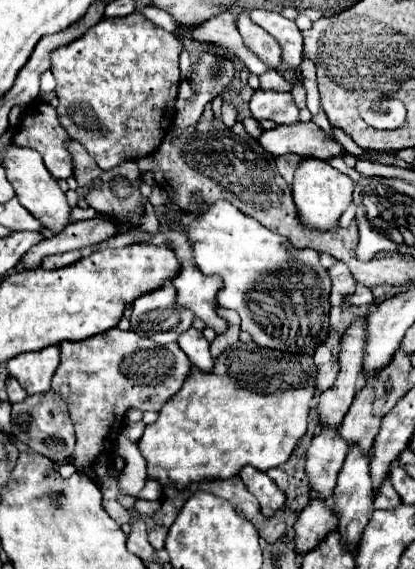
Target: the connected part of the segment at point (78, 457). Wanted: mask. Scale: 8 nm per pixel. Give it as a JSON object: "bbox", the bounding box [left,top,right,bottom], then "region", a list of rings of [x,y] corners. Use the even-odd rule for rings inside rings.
{"bbox":[51,329,189,525],"region":[[[109,329],[77,343],[61,343],[61,361],[53,375],[51,389],[57,391],[69,405],[71,421],[75,425],[77,445],[71,455],[71,465],[83,469],[103,493],[103,509],[119,525],[129,523],[129,511],[119,503],[117,473],[109,467],[115,437],[123,427],[123,417],[129,407],[141,411],[159,411],[163,403],[175,395],[185,375],[189,373],[189,359],[177,343],[157,345],[147,337],[139,337],[133,331]]]}

